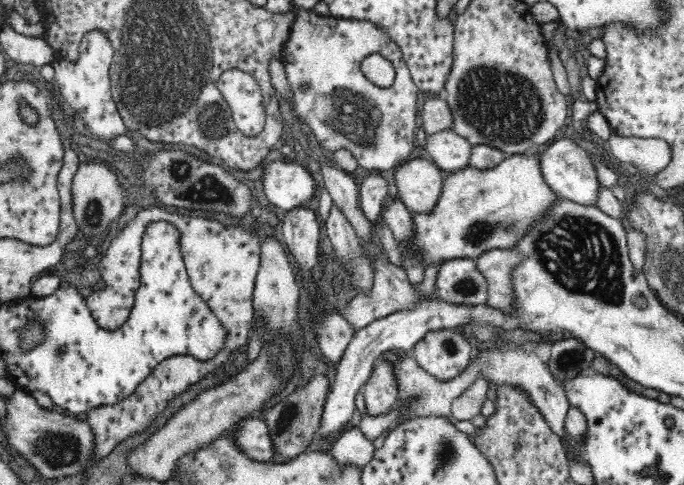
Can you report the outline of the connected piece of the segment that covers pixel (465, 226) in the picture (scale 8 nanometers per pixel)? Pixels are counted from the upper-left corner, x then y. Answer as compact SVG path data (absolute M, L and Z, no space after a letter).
M537 151L510 154L496 166L488 168L465 168L452 172L443 184L443 191L438 206L429 215L416 215L416 232L418 244L425 250L425 256L429 260L447 260L455 258L478 258L486 251L494 249L516 250L524 238L530 236L532 226L539 225L551 217L551 212L562 200L559 192L556 192L545 177L542 158Z

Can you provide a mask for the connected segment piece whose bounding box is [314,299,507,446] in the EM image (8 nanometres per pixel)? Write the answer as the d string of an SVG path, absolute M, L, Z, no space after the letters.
M424 301L419 307L411 311L402 311L391 314L383 319L372 321L368 326L358 329L355 339L348 346L343 360L337 367L337 375L332 388L329 390L320 414L318 430L316 430L314 439L316 444L324 444L326 440L336 440L344 431L348 430L348 422L352 420L352 414L356 412L356 394L358 390L362 391L363 386L368 382L374 364L384 352L394 351L412 351L418 341L421 341L426 333L434 332L440 329L458 329L468 325L470 316L483 323L491 323L502 327L507 318L504 315L492 309L491 307L464 307L451 305L446 301Z

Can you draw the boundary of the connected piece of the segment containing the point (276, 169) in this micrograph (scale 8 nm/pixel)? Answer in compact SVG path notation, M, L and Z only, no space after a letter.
M272 160L261 172L264 194L279 212L288 212L300 202L312 200L317 191L311 174L300 164Z

